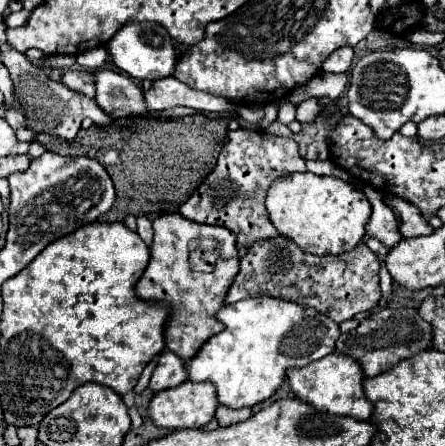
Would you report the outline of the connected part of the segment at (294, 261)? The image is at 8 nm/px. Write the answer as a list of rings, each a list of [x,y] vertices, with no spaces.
[[[280,235],[272,241],[256,241],[240,261],[240,271],[228,289],[226,303],[262,295],[318,309],[324,315],[328,313],[332,321],[342,323],[352,319],[356,313],[374,309],[380,303],[382,291],[378,281],[378,257],[364,243],[344,255],[318,257],[304,253],[302,249],[298,251],[294,241]]]

